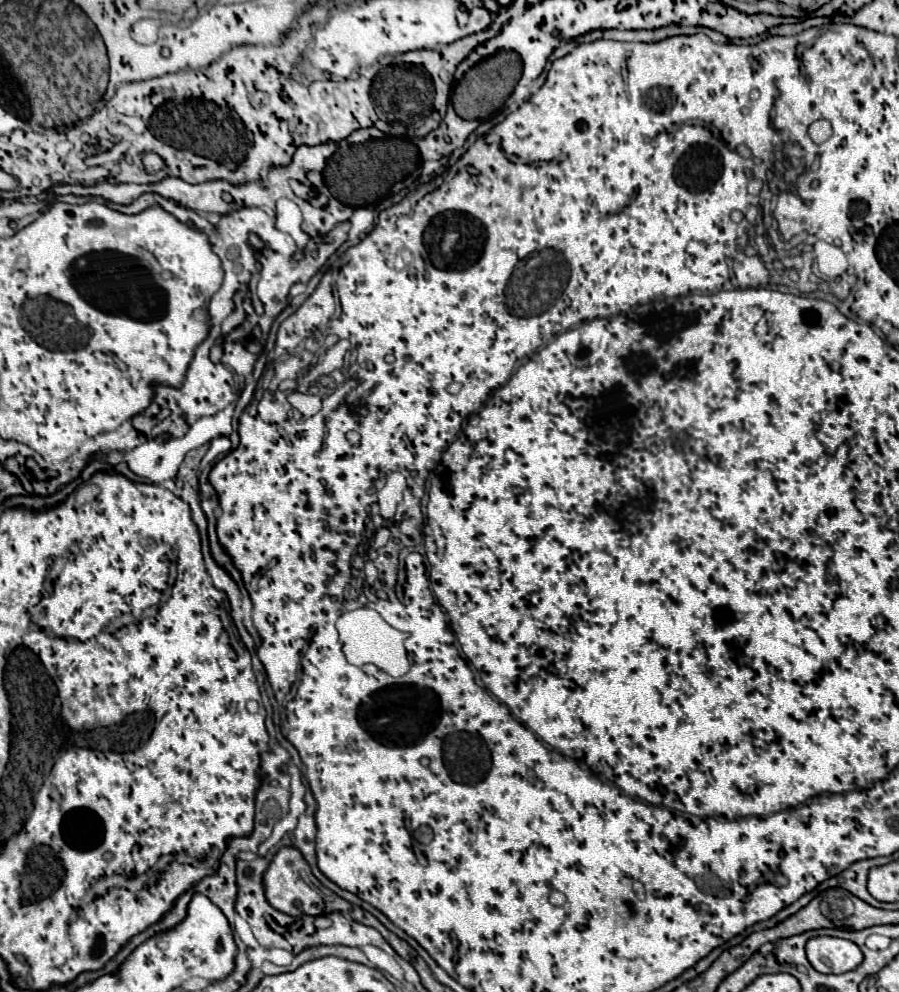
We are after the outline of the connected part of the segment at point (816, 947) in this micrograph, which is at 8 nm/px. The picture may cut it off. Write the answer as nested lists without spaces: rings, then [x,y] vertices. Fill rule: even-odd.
[[[819,936],[807,942],[807,958],[821,974],[845,974],[861,964],[863,952],[857,944],[833,936]]]

